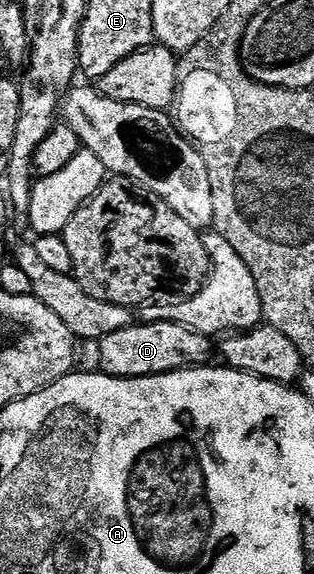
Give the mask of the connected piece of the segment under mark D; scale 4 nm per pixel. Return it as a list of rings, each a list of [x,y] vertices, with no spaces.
[[[174,322],[133,323],[131,328],[114,330],[114,334],[106,334],[106,338],[98,341],[98,348],[100,348],[99,367],[110,376],[128,378],[157,376],[177,372],[183,368],[202,368],[211,365],[214,360],[213,337],[203,336]]]

